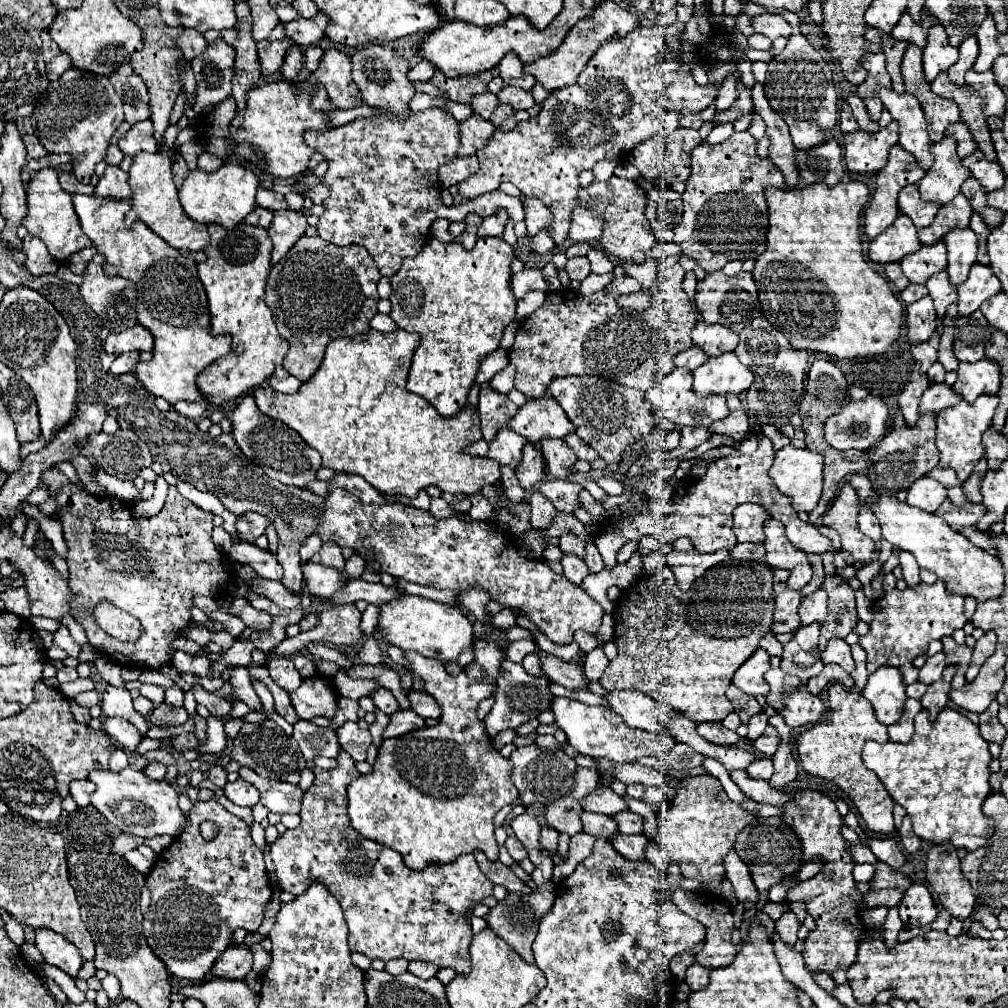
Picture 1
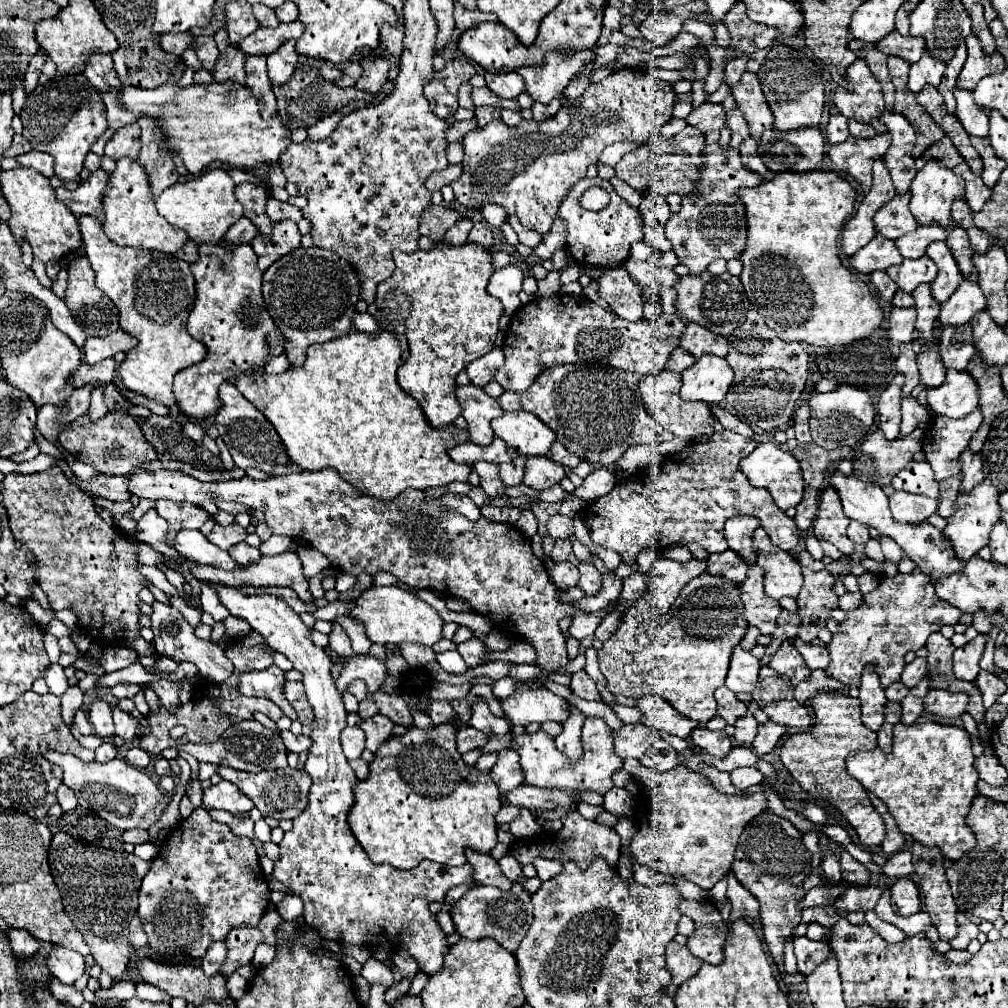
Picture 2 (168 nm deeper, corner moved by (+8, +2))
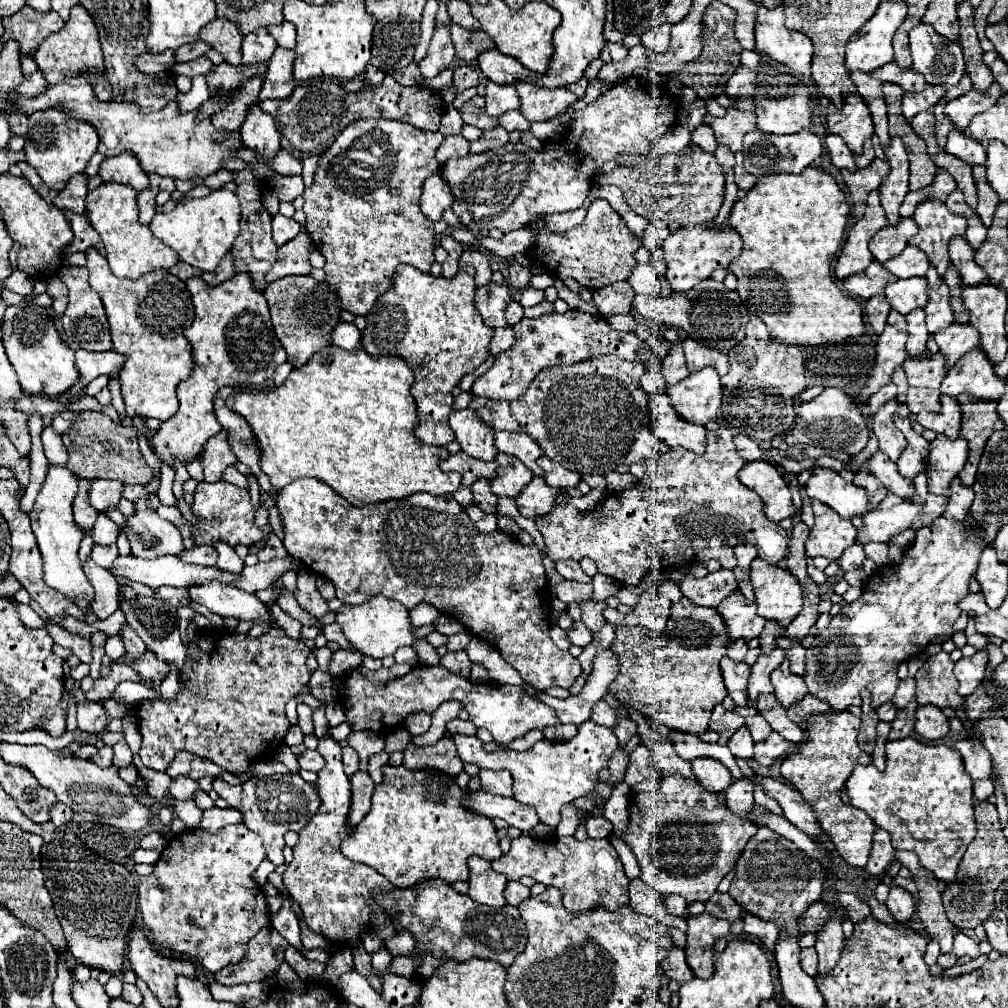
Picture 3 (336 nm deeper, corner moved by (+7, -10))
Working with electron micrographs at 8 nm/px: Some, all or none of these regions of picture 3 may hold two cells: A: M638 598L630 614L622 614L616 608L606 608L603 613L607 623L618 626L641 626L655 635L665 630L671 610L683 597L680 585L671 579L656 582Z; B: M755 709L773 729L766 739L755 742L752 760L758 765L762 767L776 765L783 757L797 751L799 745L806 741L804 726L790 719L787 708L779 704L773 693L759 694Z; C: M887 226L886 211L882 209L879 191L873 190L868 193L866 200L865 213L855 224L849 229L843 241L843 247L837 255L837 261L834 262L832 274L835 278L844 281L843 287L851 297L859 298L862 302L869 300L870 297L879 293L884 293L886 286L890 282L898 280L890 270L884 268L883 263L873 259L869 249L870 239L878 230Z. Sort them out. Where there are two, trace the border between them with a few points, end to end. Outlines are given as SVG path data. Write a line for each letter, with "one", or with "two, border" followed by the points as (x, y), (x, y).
A: one
B: two, border (773, 731), (777, 731), (786, 739), (799, 744)
C: two, border (872, 258), (864, 269), (843, 280)

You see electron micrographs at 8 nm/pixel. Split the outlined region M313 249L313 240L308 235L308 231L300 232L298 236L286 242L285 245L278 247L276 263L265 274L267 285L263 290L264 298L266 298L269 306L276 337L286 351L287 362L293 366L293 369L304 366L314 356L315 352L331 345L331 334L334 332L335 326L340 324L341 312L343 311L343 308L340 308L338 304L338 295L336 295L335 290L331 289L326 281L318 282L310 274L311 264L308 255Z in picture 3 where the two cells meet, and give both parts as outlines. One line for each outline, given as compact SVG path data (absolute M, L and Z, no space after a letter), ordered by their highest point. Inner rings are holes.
M305 230L285 245L279 246L276 263L265 274L265 282L274 282L289 275L310 274L311 264L308 255L313 249L313 240Z
M311 274L289 275L267 283L263 294L269 306L276 337L293 369L304 366L315 352L331 345L331 334L335 326L340 324L343 308L338 304L335 290L326 281L318 282Z

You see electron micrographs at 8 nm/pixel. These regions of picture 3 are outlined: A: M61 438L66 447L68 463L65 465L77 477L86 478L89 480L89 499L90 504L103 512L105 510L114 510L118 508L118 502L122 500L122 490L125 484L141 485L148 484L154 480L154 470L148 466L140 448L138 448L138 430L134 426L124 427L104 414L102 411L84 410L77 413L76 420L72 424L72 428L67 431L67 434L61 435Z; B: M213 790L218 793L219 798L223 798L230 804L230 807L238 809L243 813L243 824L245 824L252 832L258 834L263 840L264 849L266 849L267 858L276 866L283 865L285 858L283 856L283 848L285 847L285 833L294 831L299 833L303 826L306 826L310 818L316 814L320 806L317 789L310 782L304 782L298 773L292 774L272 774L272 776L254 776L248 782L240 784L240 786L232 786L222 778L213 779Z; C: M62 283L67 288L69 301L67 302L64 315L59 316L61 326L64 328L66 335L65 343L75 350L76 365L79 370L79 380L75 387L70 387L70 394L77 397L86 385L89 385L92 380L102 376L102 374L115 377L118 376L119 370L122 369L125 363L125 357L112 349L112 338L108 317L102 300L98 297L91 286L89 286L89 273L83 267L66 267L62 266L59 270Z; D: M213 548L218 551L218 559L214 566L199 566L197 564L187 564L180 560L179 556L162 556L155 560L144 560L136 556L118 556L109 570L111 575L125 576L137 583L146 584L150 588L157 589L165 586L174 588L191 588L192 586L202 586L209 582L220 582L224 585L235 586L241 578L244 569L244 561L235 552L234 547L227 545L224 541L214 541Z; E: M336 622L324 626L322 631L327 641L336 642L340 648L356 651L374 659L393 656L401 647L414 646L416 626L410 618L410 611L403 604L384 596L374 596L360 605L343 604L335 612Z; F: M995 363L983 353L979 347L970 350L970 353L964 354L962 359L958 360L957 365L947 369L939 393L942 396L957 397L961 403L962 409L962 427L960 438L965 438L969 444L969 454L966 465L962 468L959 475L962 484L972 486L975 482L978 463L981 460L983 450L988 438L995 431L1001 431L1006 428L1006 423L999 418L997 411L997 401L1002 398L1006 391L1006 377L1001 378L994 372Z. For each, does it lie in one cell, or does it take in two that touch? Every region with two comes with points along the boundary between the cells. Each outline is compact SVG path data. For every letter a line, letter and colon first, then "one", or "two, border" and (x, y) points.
A: two, border (88, 479), (117, 479), (124, 485)
B: one
C: two, border (111, 349), (93, 351), (78, 348), (75, 350)
D: two, border (214, 565), (225, 571), (240, 573)
E: two, border (336, 621), (343, 635), (359, 651)
F: two, border (958, 398), (965, 392), (972, 399), (996, 401)

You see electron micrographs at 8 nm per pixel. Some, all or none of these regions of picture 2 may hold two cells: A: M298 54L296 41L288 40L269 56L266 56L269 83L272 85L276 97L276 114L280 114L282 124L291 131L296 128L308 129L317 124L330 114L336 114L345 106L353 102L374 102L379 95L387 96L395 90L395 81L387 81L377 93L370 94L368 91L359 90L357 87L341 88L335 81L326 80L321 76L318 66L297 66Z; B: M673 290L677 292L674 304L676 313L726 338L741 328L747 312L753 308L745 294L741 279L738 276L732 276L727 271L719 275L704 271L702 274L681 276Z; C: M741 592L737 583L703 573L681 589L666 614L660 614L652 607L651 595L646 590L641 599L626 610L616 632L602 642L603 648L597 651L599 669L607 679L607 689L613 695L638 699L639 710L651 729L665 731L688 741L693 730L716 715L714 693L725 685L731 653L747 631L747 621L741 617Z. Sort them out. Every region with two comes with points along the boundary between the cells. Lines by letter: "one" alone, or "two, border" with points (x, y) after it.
A: two, border (297, 67), (289, 79), (283, 83), (272, 85)
B: one
C: two, border (638, 699), (647, 693), (660, 695), (679, 712), (701, 724)

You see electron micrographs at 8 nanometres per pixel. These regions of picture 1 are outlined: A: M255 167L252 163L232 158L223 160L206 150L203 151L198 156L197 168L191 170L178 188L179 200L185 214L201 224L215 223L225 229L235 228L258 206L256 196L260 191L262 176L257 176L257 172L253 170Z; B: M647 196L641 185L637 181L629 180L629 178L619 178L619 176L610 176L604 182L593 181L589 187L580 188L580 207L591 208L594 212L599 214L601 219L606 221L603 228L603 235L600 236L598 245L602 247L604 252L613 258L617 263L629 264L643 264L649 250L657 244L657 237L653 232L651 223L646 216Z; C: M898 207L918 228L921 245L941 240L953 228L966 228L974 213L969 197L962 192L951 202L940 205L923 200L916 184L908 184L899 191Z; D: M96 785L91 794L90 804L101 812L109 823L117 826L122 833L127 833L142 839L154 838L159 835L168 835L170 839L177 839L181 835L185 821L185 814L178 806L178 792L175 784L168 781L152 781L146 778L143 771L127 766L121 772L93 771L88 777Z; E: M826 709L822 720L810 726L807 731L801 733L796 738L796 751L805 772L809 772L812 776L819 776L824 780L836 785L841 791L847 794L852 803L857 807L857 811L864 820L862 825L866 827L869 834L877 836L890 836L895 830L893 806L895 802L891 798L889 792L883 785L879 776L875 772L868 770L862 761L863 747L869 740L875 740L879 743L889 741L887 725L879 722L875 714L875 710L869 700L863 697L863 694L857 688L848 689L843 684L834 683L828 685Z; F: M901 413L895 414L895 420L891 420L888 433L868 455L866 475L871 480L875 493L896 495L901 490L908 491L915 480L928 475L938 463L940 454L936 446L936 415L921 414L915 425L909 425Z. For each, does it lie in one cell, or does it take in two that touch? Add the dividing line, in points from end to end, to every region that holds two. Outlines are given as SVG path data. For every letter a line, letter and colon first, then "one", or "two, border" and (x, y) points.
A: two, border (224, 160), (213, 171), (206, 171), (200, 167), (197, 168)
B: one
C: two, border (941, 205), (932, 221), (918, 229)
D: one
E: one
F: one

